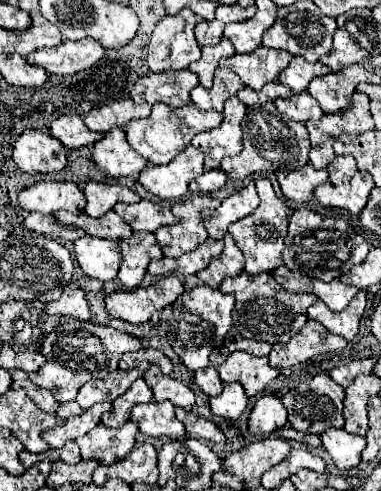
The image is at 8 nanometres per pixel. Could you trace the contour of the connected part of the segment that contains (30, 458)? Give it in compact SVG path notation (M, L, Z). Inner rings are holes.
M22 451L20 453L20 461L24 463L24 467L32 467L34 463L40 463L40 461L54 461L54 451L48 451L48 453L28 453L28 451Z

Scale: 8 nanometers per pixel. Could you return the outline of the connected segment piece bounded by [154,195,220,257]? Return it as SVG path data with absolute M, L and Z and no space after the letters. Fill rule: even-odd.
M194 195L188 197L172 207L172 213L176 215L178 223L160 227L154 235L164 251L166 257L180 257L182 253L192 251L198 247L206 237L206 229L202 225L200 213L202 209L216 209L220 205L218 199L210 195Z

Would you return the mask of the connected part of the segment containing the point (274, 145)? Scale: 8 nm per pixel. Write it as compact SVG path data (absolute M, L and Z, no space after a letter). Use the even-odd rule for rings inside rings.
M258 103L248 107L246 117L242 119L242 133L244 133L244 149L236 157L224 159L220 165L220 169L230 179L244 179L254 173L294 171L308 163L310 139L306 125L278 113L274 103Z

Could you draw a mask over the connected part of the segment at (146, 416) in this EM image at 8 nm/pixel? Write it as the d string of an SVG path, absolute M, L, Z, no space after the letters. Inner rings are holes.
M144 403L132 409L132 423L140 429L140 433L150 437L170 437L170 439L184 439L186 431L184 425L174 415L174 405L164 403Z

